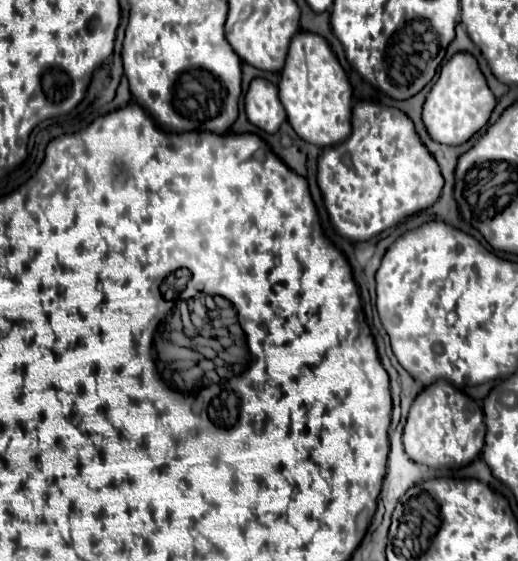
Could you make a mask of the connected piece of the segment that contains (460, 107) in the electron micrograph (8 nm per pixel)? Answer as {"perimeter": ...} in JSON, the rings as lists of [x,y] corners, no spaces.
{"perimeter":[[[457,53],[441,69],[437,83],[427,95],[427,101],[423,105],[423,123],[433,141],[441,145],[463,145],[479,129],[487,125],[495,105],[497,105],[497,99],[487,87],[475,57],[469,53]]]}

